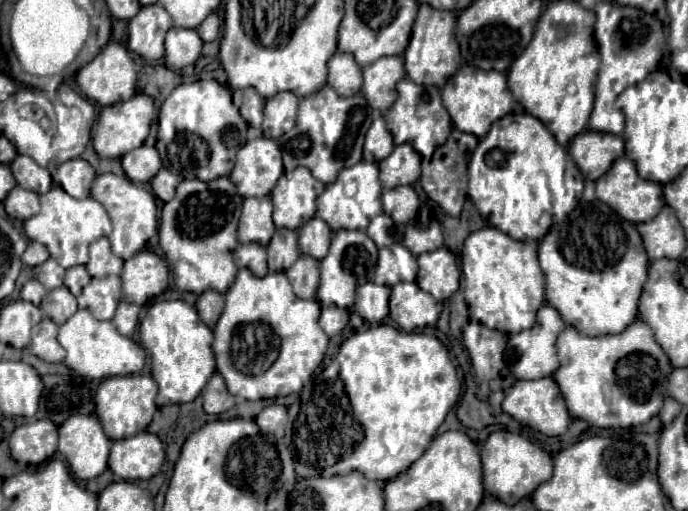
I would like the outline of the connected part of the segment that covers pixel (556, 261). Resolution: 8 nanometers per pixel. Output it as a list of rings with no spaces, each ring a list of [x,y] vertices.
[[[601,201],[583,203],[579,211],[573,211],[565,223],[553,225],[551,231],[539,243],[539,265],[545,273],[545,297],[555,307],[561,319],[575,327],[583,335],[609,335],[619,333],[627,323],[637,317],[637,303],[647,279],[649,259],[643,251],[641,235],[635,225],[621,219],[611,207]]]

